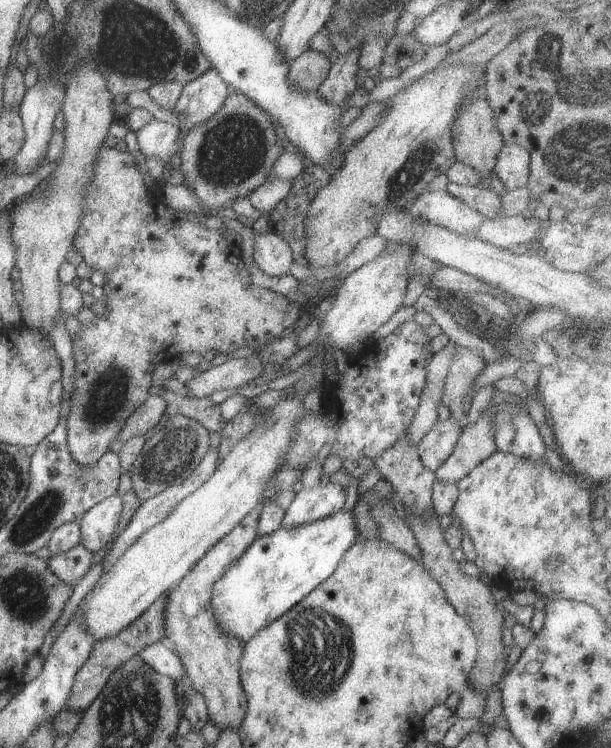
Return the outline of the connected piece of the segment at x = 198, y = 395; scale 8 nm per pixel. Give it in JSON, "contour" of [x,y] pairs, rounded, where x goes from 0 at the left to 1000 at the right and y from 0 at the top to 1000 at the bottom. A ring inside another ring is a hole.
{"contour":[[[416,477],[398,480],[372,480],[365,487],[345,489],[344,493],[324,499],[314,508],[304,511],[306,531],[316,533],[342,532],[347,524],[367,520],[383,521],[422,504],[429,487]]]}

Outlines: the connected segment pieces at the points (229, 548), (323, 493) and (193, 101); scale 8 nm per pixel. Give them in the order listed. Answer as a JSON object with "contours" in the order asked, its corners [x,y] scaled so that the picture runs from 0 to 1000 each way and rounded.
{"contours":[[[[416,678],[383,709],[362,719],[321,753],[311,767],[275,789],[270,810],[272,850],[285,858],[314,920],[334,932],[344,964],[363,977],[378,975],[390,979],[394,965],[399,965],[404,933],[391,902],[399,861],[388,853],[373,853],[355,837],[345,809],[347,787],[373,757],[424,718],[426,689],[427,682]]],[[[540,644],[538,647],[525,646],[512,652],[498,651],[486,662],[483,662],[481,668],[466,682],[460,705],[465,707],[475,707],[476,705],[522,697],[542,687],[550,687],[553,683],[560,683],[560,679],[563,679],[563,671],[566,671],[566,654],[555,647],[545,647]]],[[[347,88],[331,102],[300,114],[295,131],[283,144],[293,158],[295,174],[304,179],[332,167],[360,147],[376,126],[380,118]]]]}

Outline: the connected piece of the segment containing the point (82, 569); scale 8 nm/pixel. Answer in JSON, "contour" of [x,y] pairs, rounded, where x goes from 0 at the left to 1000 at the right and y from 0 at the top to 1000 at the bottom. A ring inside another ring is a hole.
{"contour":[[[131,727],[106,739],[82,743],[77,755],[98,775],[121,782],[147,762],[152,743],[154,741]]]}

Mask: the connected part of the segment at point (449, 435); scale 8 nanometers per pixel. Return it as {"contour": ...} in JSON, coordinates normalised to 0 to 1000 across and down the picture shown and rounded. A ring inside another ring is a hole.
{"contour":[[[740,557],[714,566],[714,570],[691,587],[682,596],[682,606],[697,626],[714,631],[727,616],[740,607],[756,570]]]}

